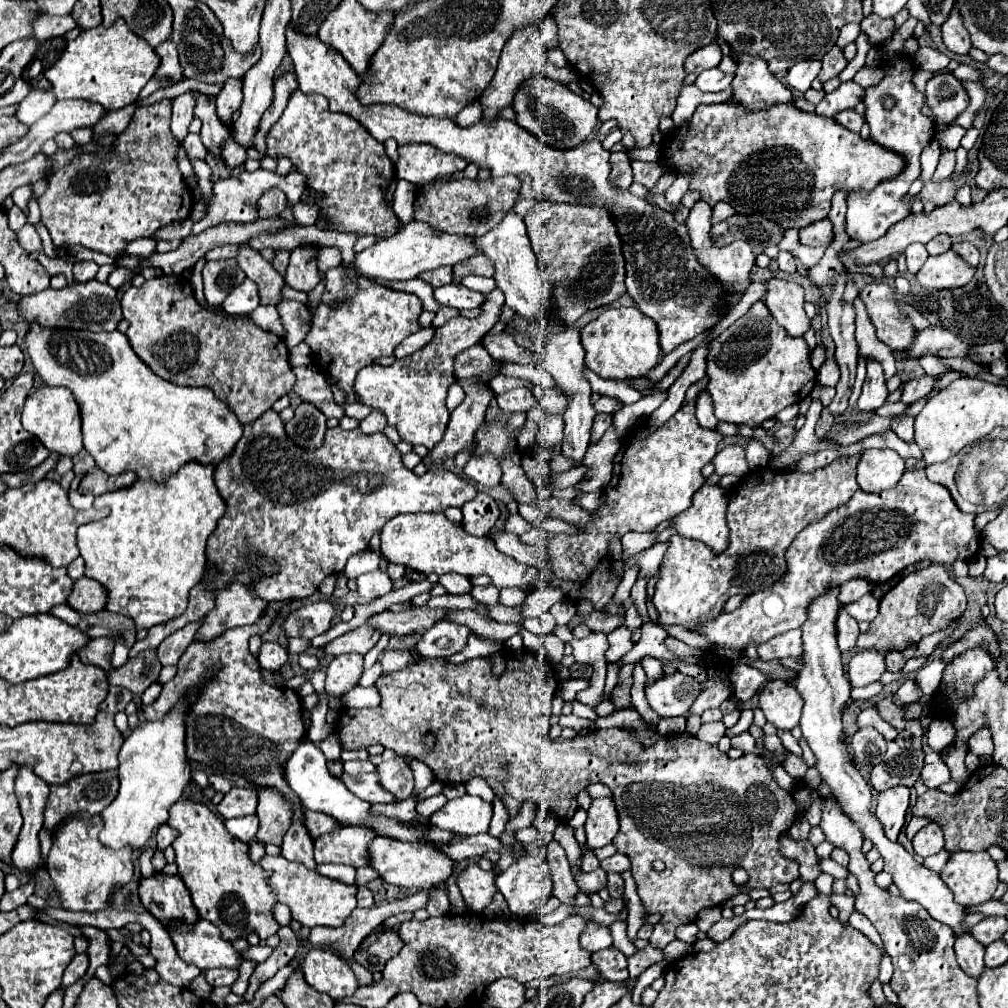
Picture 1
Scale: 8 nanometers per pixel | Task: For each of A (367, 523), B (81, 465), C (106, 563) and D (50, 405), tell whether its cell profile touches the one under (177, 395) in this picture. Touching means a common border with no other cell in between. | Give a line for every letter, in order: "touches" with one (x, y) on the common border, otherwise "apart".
A: touches (232, 447)
B: touches (90, 455)
C: touches (176, 471)
D: touches (78, 407)

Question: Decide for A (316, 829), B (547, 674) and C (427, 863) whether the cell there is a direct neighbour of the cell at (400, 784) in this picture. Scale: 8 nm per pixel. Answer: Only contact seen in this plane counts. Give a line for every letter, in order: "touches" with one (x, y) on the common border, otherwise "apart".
A: apart
B: touches (405, 755)
C: apart

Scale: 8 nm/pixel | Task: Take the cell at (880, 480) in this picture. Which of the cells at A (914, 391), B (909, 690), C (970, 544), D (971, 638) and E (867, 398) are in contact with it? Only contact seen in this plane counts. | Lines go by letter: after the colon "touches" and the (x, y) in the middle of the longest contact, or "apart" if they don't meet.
A: apart
B: apart
C: touches (886, 489)
D: apart
E: apart

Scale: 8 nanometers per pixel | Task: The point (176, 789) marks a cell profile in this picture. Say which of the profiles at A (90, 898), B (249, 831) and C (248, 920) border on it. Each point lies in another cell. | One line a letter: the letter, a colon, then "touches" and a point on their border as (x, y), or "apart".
A: touches (109, 846)
B: apart
C: touches (169, 808)

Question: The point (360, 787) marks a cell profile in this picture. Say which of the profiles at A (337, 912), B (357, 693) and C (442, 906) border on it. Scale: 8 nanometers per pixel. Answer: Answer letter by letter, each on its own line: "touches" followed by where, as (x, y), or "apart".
A: apart
B: apart
C: apart

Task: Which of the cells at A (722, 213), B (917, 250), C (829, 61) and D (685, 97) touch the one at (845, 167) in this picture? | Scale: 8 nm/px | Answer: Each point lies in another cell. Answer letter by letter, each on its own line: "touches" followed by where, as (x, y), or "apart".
A: touches (727, 203)
B: apart
C: apart
D: touches (696, 108)

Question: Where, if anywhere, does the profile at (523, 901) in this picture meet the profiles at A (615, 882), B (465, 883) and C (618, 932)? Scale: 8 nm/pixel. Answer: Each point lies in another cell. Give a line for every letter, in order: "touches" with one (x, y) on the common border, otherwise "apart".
A: apart
B: touches (495, 884)
C: apart

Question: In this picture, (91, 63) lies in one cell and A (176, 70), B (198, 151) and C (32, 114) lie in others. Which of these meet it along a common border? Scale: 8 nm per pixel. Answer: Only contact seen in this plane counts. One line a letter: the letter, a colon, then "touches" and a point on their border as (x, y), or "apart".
A: touches (158, 63)
B: apart
C: touches (47, 89)

